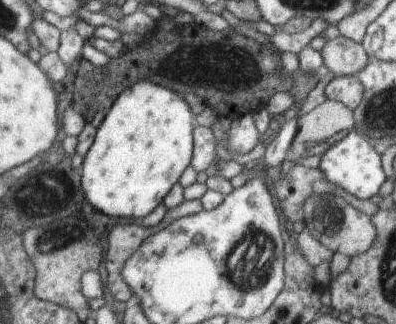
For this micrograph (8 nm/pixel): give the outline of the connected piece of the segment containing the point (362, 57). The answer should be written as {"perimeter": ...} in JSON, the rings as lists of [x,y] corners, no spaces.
{"perimeter":[[[339,36],[329,40],[320,51],[323,58],[323,70],[336,76],[353,76],[368,65],[370,58],[362,44]]]}

